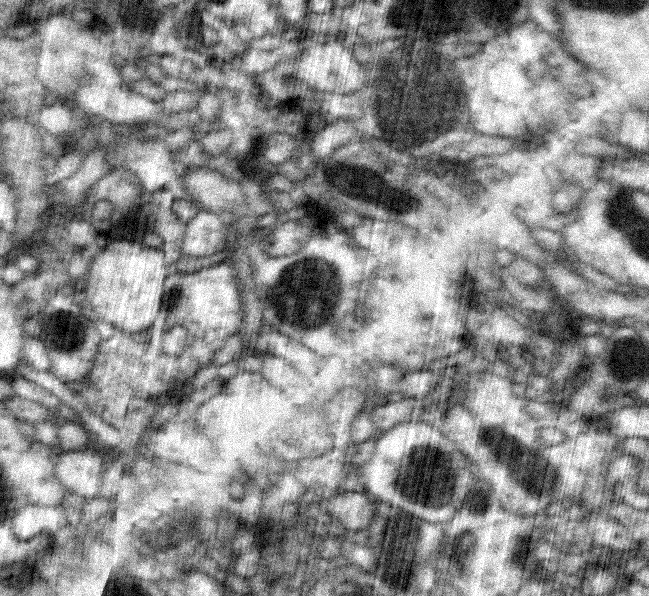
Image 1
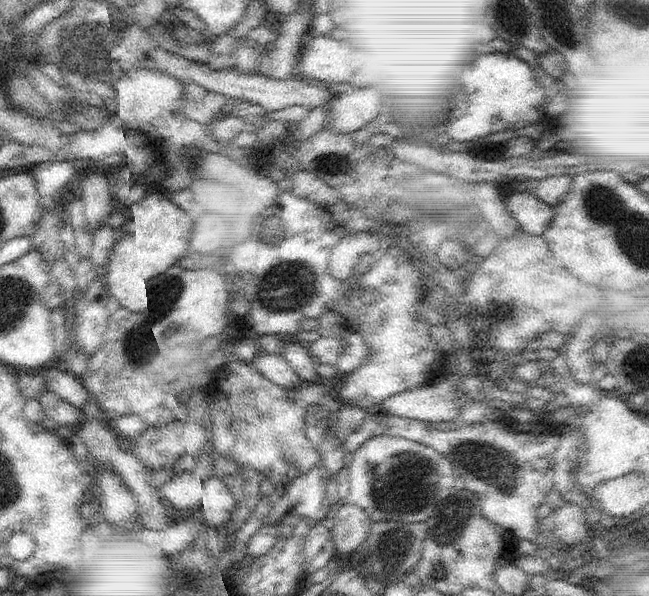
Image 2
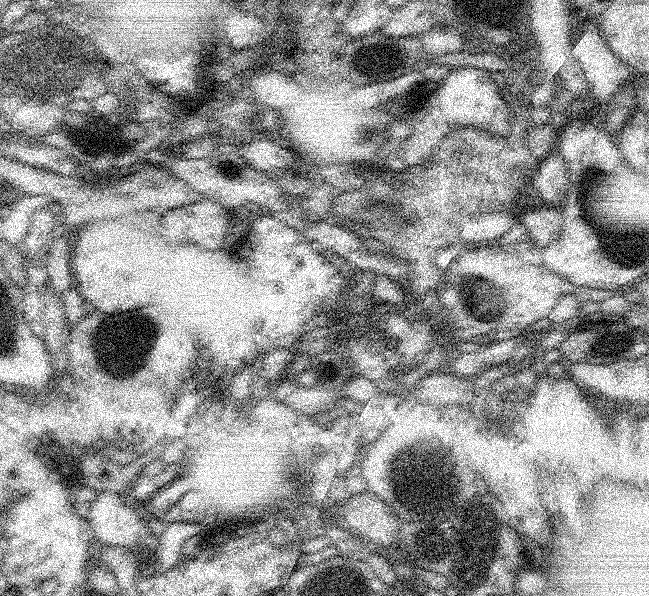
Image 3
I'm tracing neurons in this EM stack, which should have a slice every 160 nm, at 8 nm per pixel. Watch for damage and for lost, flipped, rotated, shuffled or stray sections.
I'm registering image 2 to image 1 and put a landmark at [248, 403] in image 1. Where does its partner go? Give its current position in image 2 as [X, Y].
[238, 396]

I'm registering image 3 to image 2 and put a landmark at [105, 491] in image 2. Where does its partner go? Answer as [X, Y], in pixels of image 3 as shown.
[93, 494]

